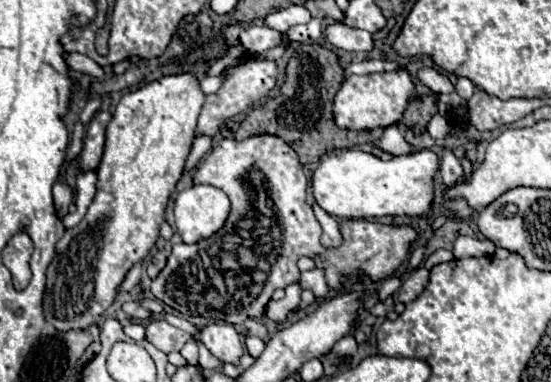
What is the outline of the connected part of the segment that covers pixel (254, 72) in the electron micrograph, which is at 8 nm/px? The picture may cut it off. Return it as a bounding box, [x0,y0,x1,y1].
[196,57,278,137]

